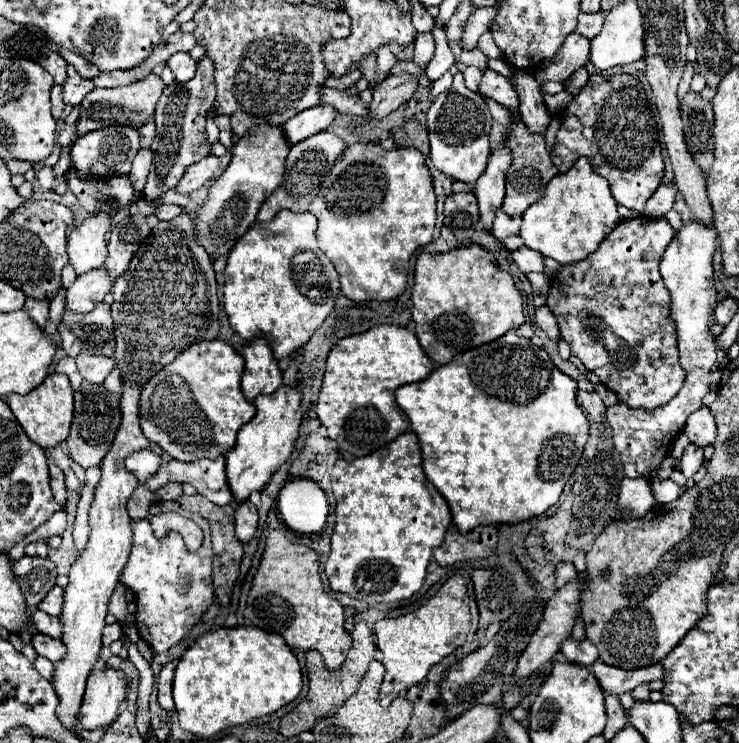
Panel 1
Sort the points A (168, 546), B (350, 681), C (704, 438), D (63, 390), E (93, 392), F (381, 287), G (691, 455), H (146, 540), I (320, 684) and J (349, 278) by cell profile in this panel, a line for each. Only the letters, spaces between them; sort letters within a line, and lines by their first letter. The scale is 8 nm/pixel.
A H
B I
C
D
E
F J
G

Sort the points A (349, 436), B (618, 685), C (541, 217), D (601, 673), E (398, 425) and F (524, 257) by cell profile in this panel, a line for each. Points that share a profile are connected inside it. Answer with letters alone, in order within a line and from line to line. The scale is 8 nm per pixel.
A E
B D
C
F

